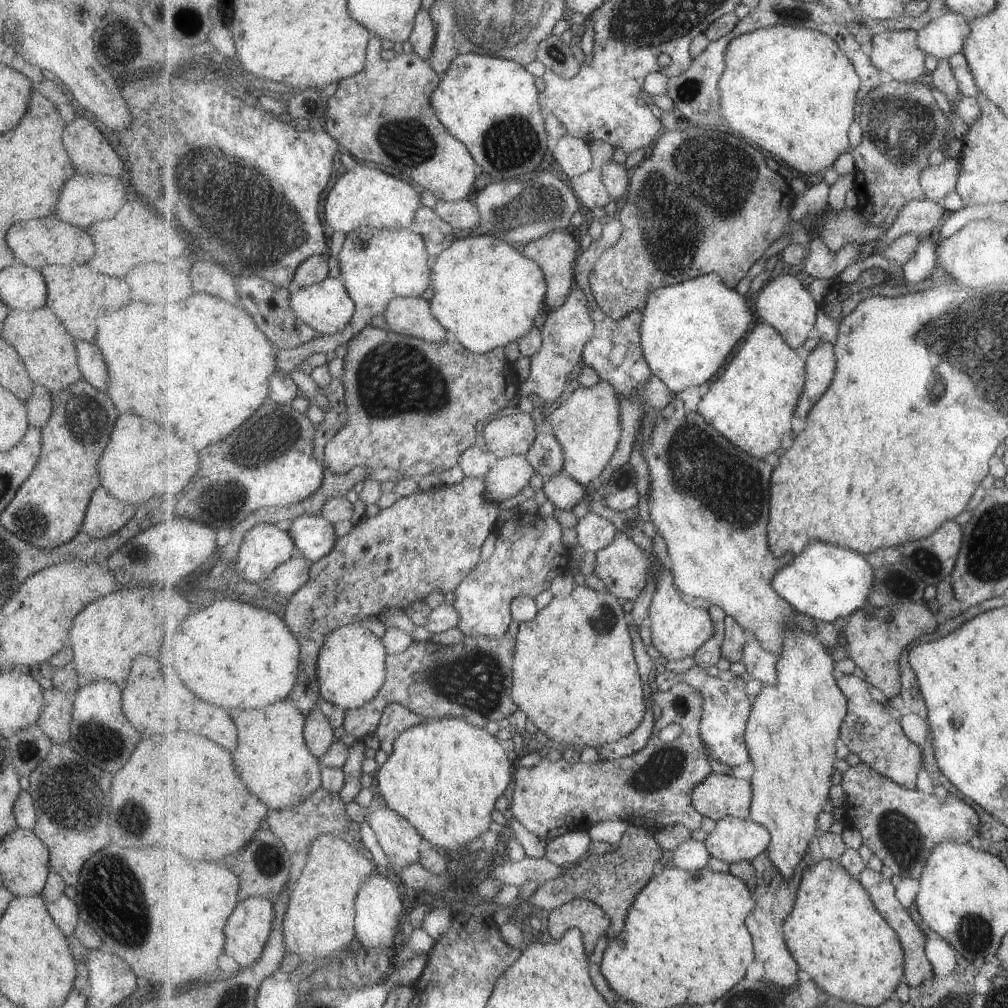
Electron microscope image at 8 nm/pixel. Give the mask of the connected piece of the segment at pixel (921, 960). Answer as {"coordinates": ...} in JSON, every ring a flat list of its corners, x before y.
{"coordinates":[[865,869,859,876,861,882,870,892,871,898,874,900,879,912,886,917,887,922,898,932,902,945,905,950,906,958,906,981,913,987,919,989,930,978,934,980,934,968,931,964,930,957,926,953,926,944,930,933,925,927,911,918,911,914,905,908,905,905,898,899,896,895,896,886,892,879,885,878,881,872]]}

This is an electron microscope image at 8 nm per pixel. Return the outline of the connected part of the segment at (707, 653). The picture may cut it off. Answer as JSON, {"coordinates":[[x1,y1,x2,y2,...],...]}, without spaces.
{"coordinates":[[710,605,708,608,713,620,713,636,696,652,694,659,697,665,701,665,705,670,711,666,717,666,722,657,722,646,726,631,727,613,717,605]]}

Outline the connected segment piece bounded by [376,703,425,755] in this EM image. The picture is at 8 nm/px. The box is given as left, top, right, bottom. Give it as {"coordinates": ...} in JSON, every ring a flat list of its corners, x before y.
{"coordinates":[[399,703,388,704,376,730,381,748,390,755,394,751,396,738,402,732,423,722,425,720,422,716,415,714,406,706]]}

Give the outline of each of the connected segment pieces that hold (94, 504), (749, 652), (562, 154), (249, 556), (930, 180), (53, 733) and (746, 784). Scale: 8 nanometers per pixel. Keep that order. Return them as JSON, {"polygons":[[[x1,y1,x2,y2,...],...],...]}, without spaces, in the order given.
{"polygons":[[[99,486,90,496,81,532,95,538,109,536,118,531,135,511,134,504,117,500]],[[753,636,744,646,742,662,748,674,761,683,772,685,778,683,778,659,779,656,763,648,763,645]],[[569,134,558,139,553,157,569,178,581,176,594,167,594,153,590,143]],[[259,523,245,535,236,562,237,572,251,587,264,584,280,564,293,558,295,548,286,526]],[[947,158,940,165,933,165,922,172,922,182,927,199,942,201,947,194,956,192,961,172,960,158]],[[55,687,42,691,43,708,36,725,47,735,49,744,67,743,72,717,71,697]],[[711,773,694,788,694,805,714,821,725,817,737,817,749,821,754,800,752,781,733,775]]]}

